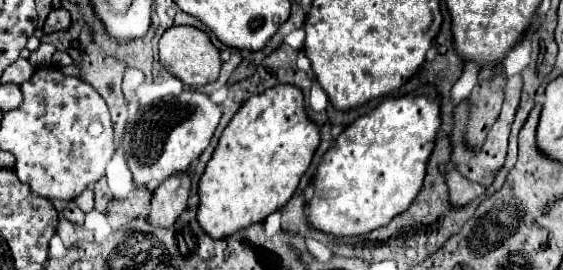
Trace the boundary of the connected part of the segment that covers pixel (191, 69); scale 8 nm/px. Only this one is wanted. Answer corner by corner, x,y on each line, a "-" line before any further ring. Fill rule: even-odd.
172,26
160,38
160,64
180,78
186,86
204,86
214,82
220,74
220,52
210,42
210,36
194,26

